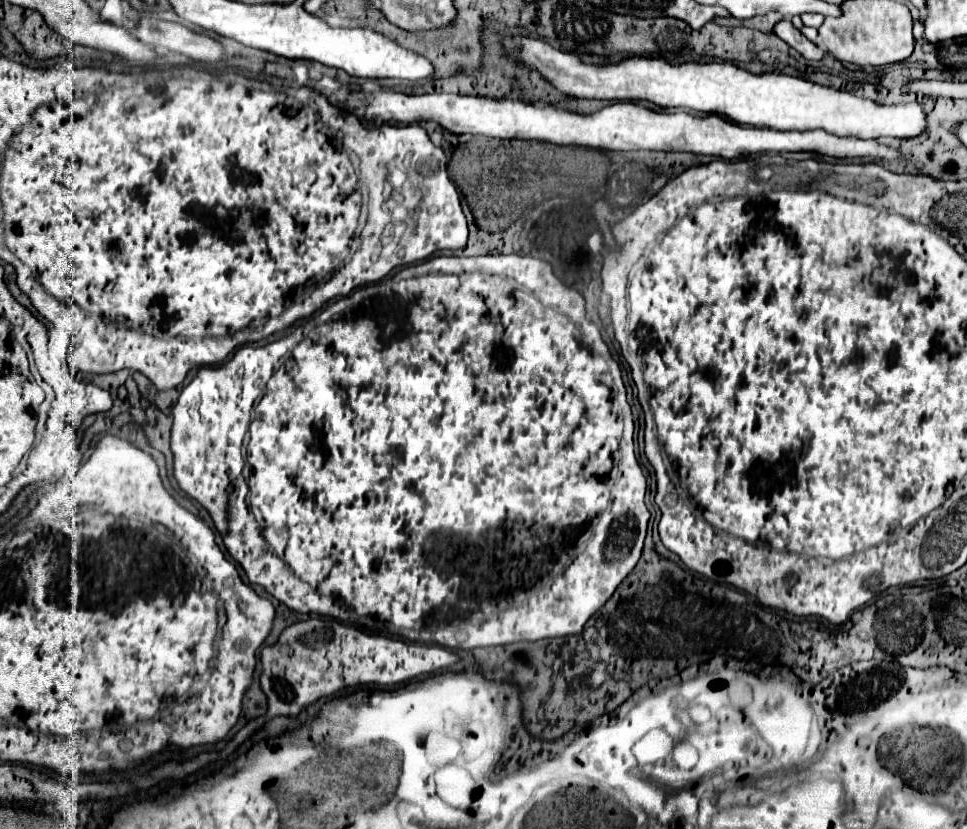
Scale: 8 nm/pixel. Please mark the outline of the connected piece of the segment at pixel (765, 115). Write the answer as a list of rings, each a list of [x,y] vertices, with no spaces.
[[[513,38],[511,42],[505,40],[505,46],[513,50],[519,60],[527,66],[537,68],[545,78],[561,88],[561,92],[571,94],[575,98],[603,98],[603,100],[649,100],[661,108],[689,108],[697,112],[715,112],[737,124],[757,126],[757,128],[773,128],[773,130],[815,130],[823,128],[835,136],[857,136],[857,138],[917,138],[927,132],[929,120],[925,106],[921,102],[907,102],[907,104],[879,104],[875,100],[859,98],[851,92],[835,90],[829,86],[813,84],[793,76],[779,76],[779,74],[761,74],[755,76],[735,64],[679,64],[671,66],[659,58],[627,58],[619,64],[607,66],[593,66],[583,64],[575,54],[567,54],[561,50],[551,48],[547,42],[533,40],[533,38]]]

